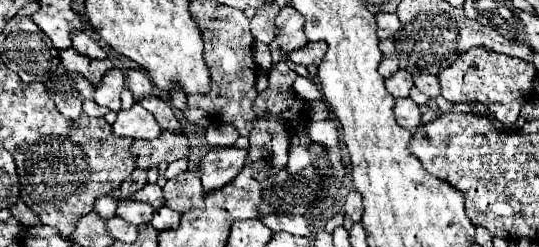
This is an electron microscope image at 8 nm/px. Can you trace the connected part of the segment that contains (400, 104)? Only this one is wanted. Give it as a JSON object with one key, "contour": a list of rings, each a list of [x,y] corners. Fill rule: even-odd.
{"contour":[[[411,98],[395,100],[395,118],[397,118],[397,124],[401,124],[411,134],[415,134],[415,130],[421,126],[419,106]]]}

